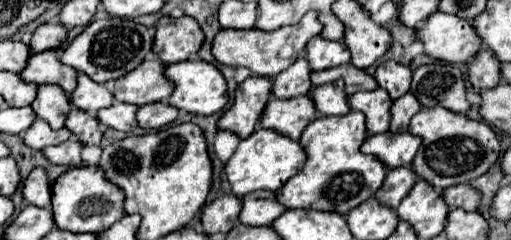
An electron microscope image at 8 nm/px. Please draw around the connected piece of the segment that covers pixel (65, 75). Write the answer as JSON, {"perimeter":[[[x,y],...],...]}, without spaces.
{"perimeter":[[[47,50],[33,54],[21,76],[25,82],[59,84],[67,94],[71,94],[75,90],[79,72],[75,72],[75,68],[69,68],[59,60],[59,50]]]}

